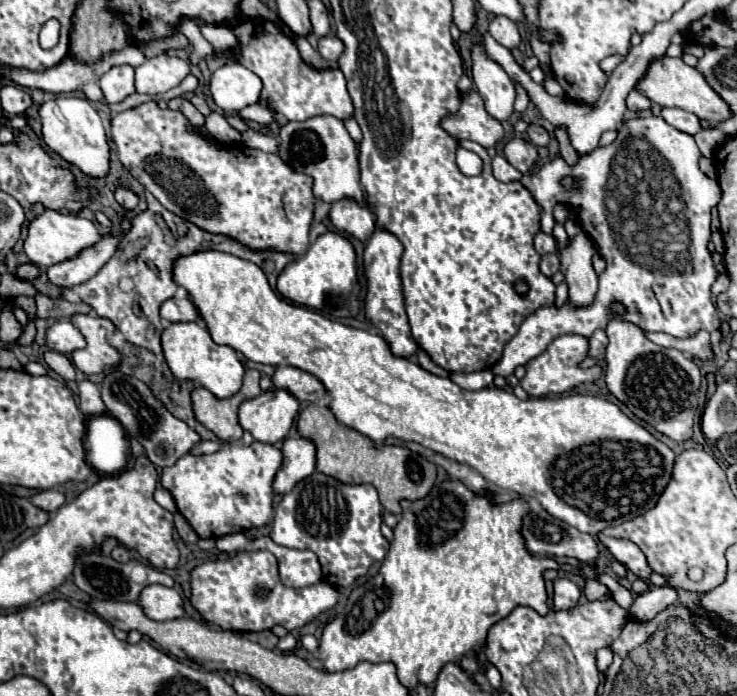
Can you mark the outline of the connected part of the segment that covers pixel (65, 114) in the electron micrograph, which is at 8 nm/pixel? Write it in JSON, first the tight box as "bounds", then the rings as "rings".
{"bounds":[39,97,111,179],"rings":[[[57,97],[41,103],[39,107],[41,117],[41,133],[45,145],[55,151],[61,159],[75,165],[81,173],[85,173],[91,179],[101,179],[109,175],[109,163],[111,163],[111,147],[103,129],[103,121],[97,115],[97,111],[91,107],[85,99],[75,97]]]}

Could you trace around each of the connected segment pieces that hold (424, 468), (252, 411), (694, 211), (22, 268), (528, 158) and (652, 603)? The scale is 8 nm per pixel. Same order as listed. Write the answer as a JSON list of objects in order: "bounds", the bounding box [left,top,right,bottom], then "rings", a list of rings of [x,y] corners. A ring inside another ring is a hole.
[{"bounds":[299,403,435,515],"rings":[[[311,403],[299,415],[299,435],[307,435],[317,447],[317,469],[343,483],[371,483],[379,491],[381,505],[401,515],[401,499],[421,499],[435,485],[435,465],[399,445],[377,445],[359,431],[341,425],[329,407]]]},{"bounds":[239,389,299,443],"rings":[[[269,389],[261,395],[247,399],[239,407],[239,423],[261,443],[275,443],[287,437],[299,401],[287,389]]]},{"bounds":[493,115,721,375],"rings":[[[651,115],[625,121],[617,139],[611,145],[597,147],[591,153],[579,155],[579,161],[575,165],[569,165],[563,157],[555,157],[553,161],[545,163],[537,173],[523,175],[521,183],[543,207],[543,233],[551,233],[551,215],[555,203],[569,205],[575,211],[581,229],[593,239],[599,255],[603,255],[607,269],[599,275],[599,291],[589,307],[545,307],[535,311],[535,315],[527,317],[519,329],[519,335],[515,335],[515,339],[507,343],[501,361],[493,367],[495,375],[511,375],[519,365],[525,365],[527,361],[539,357],[549,347],[549,343],[561,335],[581,335],[589,339],[593,331],[607,327],[609,315],[613,315],[613,303],[621,303],[625,307],[621,315],[623,321],[629,321],[643,331],[659,331],[677,339],[693,337],[699,329],[721,327],[715,315],[715,305],[711,301],[711,285],[717,279],[717,269],[707,249],[711,237],[711,209],[719,203],[721,189],[715,179],[709,179],[699,171],[699,157],[701,151],[691,135],[677,131],[659,115]],[[565,175],[581,179],[579,191],[567,191],[559,185],[559,179]]]},{"bounds":[15,263,41,281],"rings":[[[21,263],[21,265],[17,265],[17,271],[15,271],[15,275],[19,277],[19,279],[25,279],[25,281],[31,281],[31,279],[37,279],[39,277],[39,273],[41,273],[41,267],[39,265],[35,265],[35,263]]]},{"bounds":[503,135,537,173],"rings":[[[515,135],[515,137],[505,145],[503,153],[505,153],[505,159],[507,159],[515,169],[519,169],[521,173],[527,173],[527,171],[533,167],[535,159],[537,159],[537,147],[535,147],[529,139],[525,139],[525,137],[521,137],[521,135]]]},{"bounds":[631,585,679,619],"rings":[[[671,585],[651,587],[649,593],[637,595],[637,599],[631,605],[631,615],[635,615],[635,619],[653,619],[667,605],[677,603],[677,599],[679,599],[677,589]]]}]

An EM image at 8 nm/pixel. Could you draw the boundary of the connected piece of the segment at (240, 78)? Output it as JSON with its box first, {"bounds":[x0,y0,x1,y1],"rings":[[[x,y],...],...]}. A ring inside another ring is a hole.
{"bounds":[211,61,261,111],"rings":[[[227,61],[211,77],[211,95],[225,111],[241,111],[257,103],[261,89],[261,79],[239,61]]]}

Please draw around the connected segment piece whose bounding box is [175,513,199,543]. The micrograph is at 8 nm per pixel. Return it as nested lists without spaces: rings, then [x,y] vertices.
[[[175,513],[175,529],[177,529],[179,537],[181,537],[185,543],[197,543],[197,541],[199,541],[197,533],[191,529],[191,525],[187,523],[187,519],[183,519],[181,513]]]

